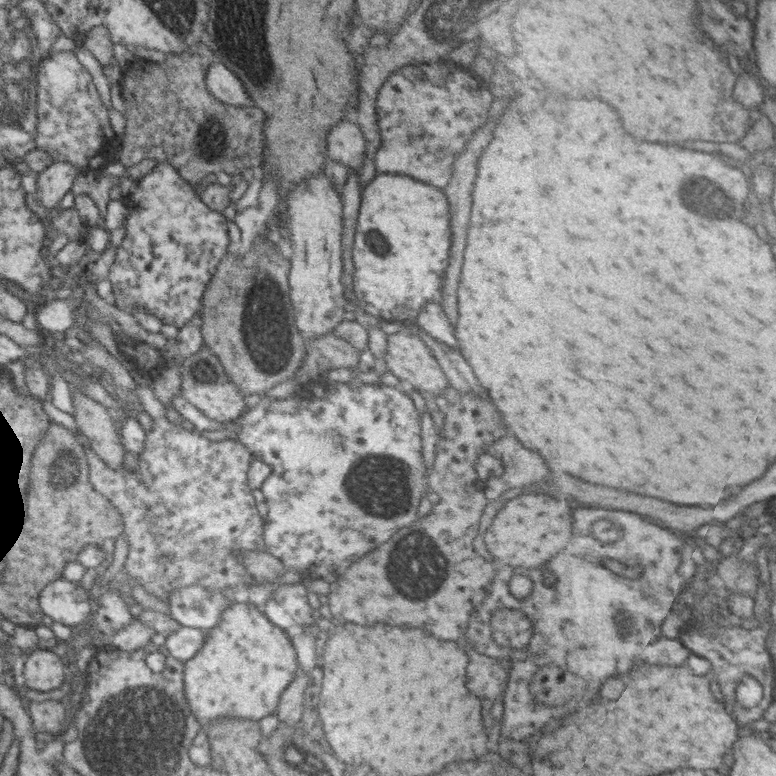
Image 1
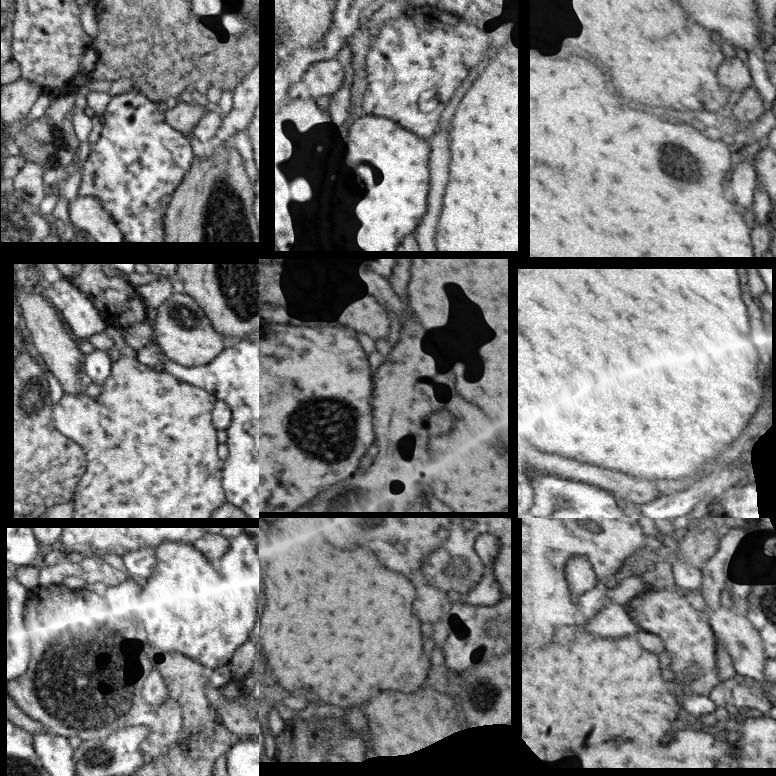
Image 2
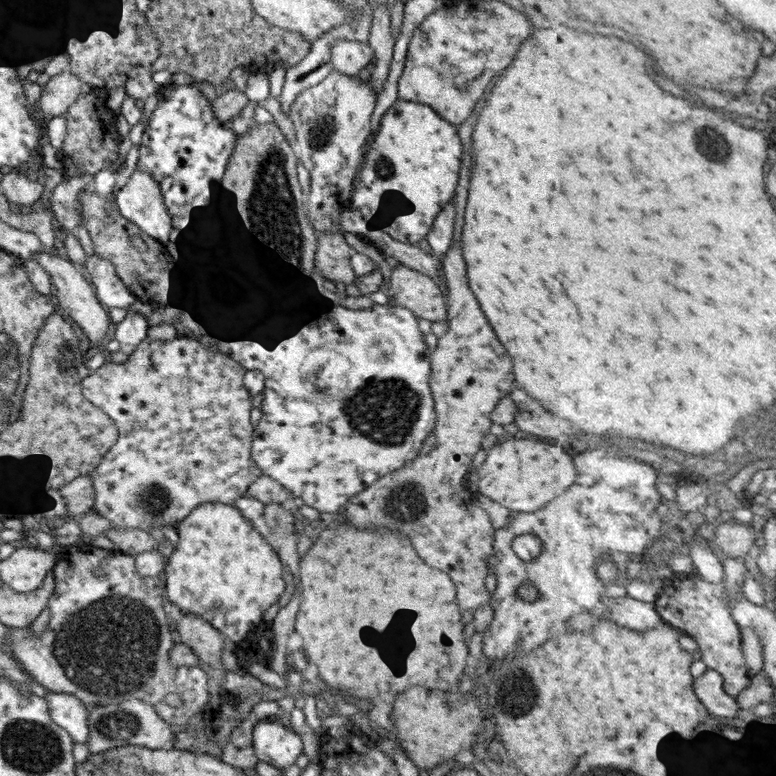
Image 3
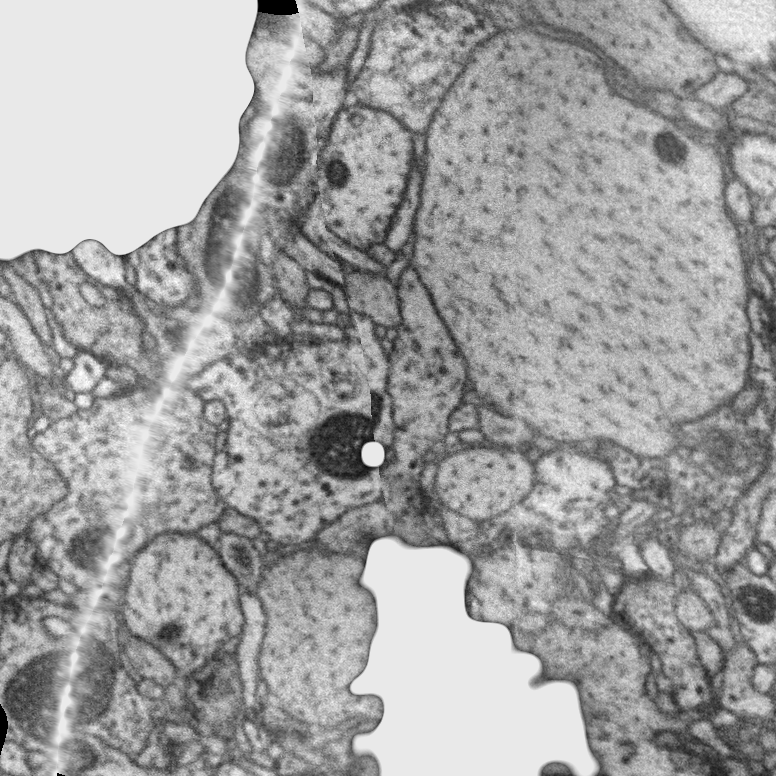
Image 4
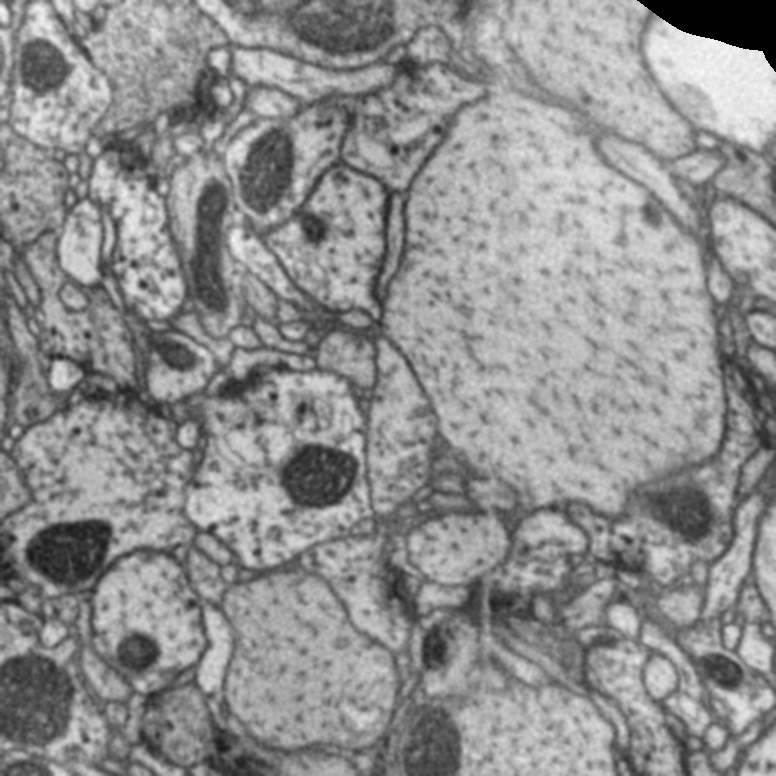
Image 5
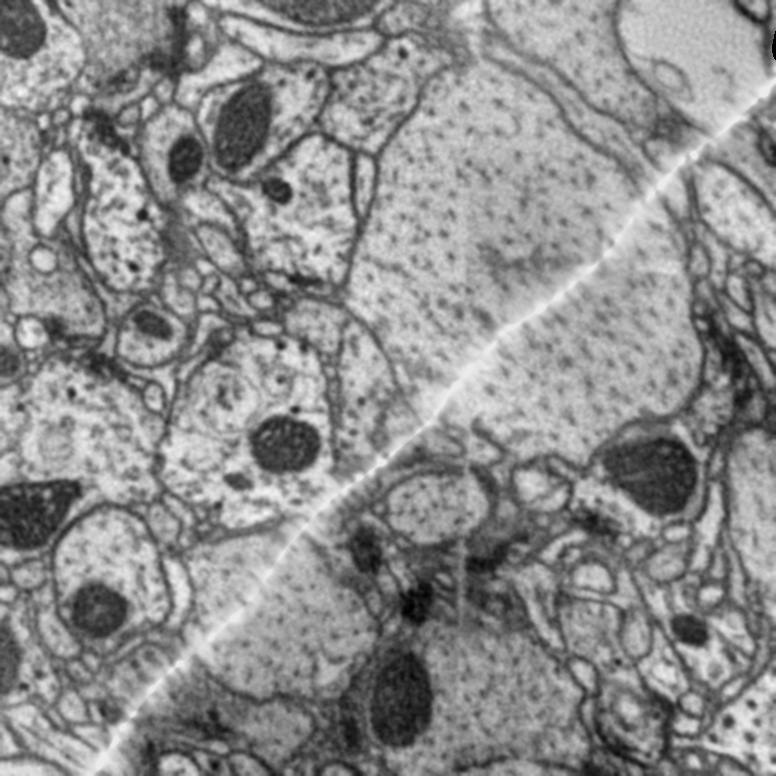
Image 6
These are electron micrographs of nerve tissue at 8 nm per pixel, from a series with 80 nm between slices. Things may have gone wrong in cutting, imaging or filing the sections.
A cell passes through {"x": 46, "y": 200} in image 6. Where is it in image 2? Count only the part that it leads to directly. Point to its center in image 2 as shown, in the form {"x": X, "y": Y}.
{"x": 86, "y": 213}

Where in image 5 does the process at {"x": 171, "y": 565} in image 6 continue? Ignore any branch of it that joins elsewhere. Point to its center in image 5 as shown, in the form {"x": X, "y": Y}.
{"x": 210, "y": 667}

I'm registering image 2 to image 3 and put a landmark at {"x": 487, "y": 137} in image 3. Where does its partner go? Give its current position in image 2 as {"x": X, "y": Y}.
{"x": 452, "y": 149}

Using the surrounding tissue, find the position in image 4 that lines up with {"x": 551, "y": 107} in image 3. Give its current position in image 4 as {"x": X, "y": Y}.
{"x": 510, "y": 114}

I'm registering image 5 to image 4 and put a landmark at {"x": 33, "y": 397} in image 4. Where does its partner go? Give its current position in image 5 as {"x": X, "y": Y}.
{"x": 12, "y": 399}

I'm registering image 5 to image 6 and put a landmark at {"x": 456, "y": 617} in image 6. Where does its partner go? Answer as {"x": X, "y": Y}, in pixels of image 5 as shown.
{"x": 482, "y": 659}

